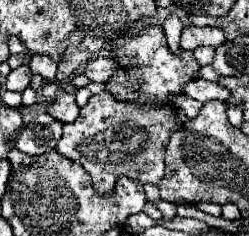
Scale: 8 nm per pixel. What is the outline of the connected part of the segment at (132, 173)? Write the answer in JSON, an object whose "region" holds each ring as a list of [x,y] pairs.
{"region":[[[99,93],[81,109],[77,121],[63,125],[63,137],[57,151],[85,167],[93,177],[97,193],[111,193],[119,175],[157,185],[165,173],[165,145],[177,129],[181,129],[181,121],[169,107],[133,105],[117,101],[107,93]]]}

